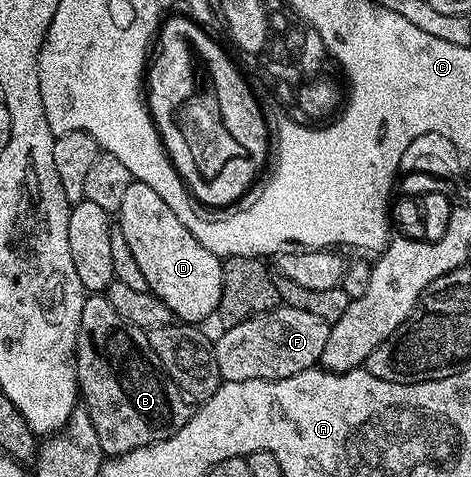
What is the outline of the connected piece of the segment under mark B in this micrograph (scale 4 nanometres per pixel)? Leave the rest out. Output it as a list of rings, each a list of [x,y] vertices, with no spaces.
[[[100,292],[89,293],[82,304],[82,320],[76,337],[76,385],[83,409],[88,411],[94,432],[98,432],[98,444],[105,456],[125,454],[139,446],[174,436],[193,412],[189,399],[158,364],[158,356],[154,356],[150,349],[147,333],[122,320],[122,316],[114,312],[114,304],[110,304],[108,297]]]

